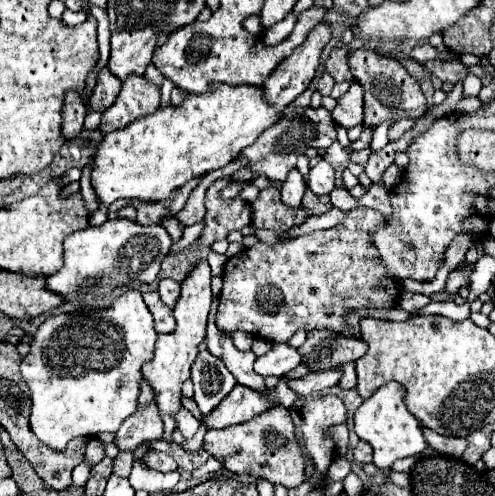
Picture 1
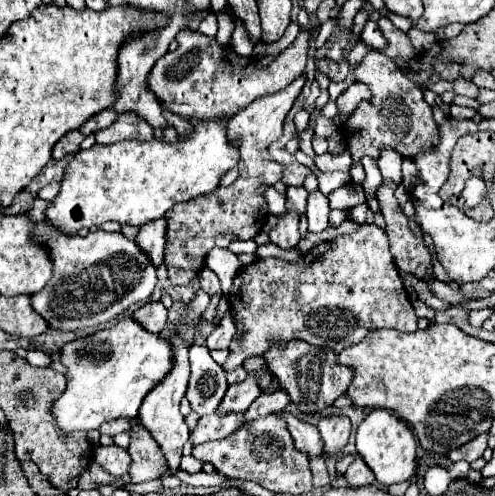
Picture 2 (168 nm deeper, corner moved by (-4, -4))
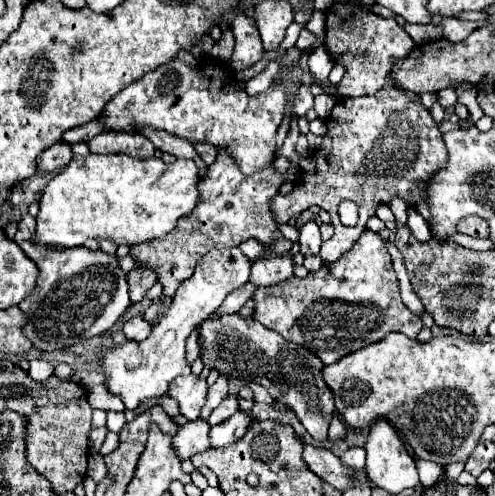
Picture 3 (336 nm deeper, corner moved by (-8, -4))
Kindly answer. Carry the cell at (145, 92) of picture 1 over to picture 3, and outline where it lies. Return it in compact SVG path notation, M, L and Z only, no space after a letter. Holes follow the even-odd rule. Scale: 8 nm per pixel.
M102 132L90 142L90 152L94 154L112 154L124 152L130 156L154 156L154 144L140 132Z

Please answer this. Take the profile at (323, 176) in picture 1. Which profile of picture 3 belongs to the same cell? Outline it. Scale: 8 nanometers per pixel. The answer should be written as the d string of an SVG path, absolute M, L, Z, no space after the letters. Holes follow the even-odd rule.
M308 220L302 230L300 230L300 252L304 256L308 254L318 254L320 244L322 244L322 236L320 236L320 226L314 220Z

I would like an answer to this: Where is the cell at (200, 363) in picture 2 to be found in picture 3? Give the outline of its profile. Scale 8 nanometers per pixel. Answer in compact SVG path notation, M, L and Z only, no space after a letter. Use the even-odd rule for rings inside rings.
M190 374L190 376L180 376L174 380L170 388L170 398L174 398L180 404L180 412L188 420L198 420L202 406L208 396L208 382L200 374Z

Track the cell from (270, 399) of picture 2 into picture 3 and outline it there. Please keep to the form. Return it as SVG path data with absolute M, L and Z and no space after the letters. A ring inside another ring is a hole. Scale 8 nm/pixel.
M236 412L236 416L230 416L228 420L224 420L222 424L212 426L212 448L222 448L228 446L236 440L240 440L240 436L244 436L250 428L250 424L256 418L248 412Z

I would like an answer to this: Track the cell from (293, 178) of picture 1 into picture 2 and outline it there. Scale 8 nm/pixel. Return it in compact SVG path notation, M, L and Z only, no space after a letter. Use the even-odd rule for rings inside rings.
M284 214L282 218L278 218L278 226L270 232L270 242L286 250L296 248L300 242L298 222L300 218L296 214Z

